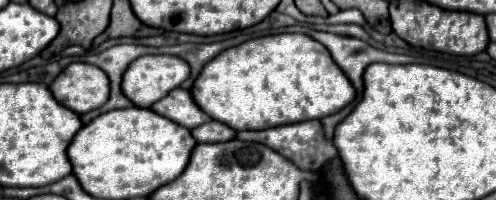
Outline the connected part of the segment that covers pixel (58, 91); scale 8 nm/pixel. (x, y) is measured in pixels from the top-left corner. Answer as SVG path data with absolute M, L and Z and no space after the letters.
M72 62L50 84L54 98L76 114L100 108L110 94L108 76L92 64Z

